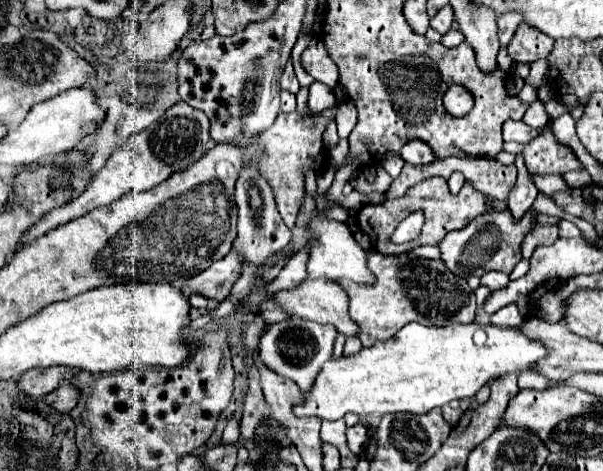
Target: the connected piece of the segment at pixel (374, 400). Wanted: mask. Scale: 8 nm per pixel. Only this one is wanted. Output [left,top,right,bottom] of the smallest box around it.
[294,323,548,419]

